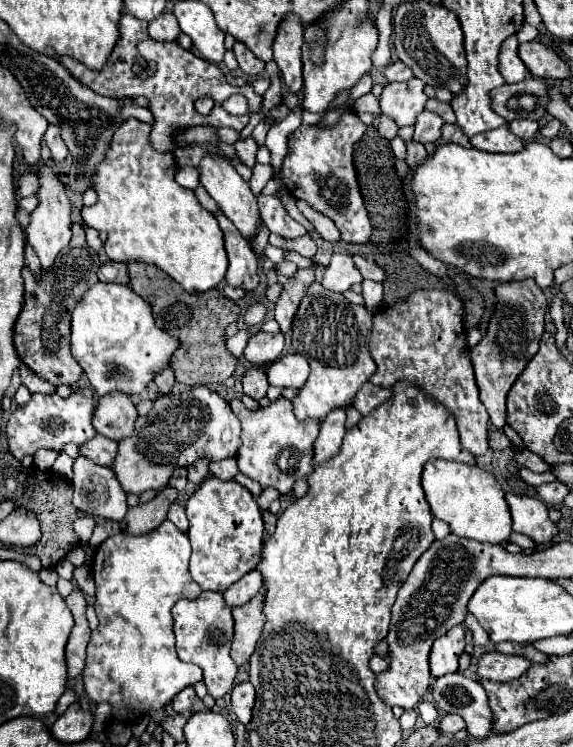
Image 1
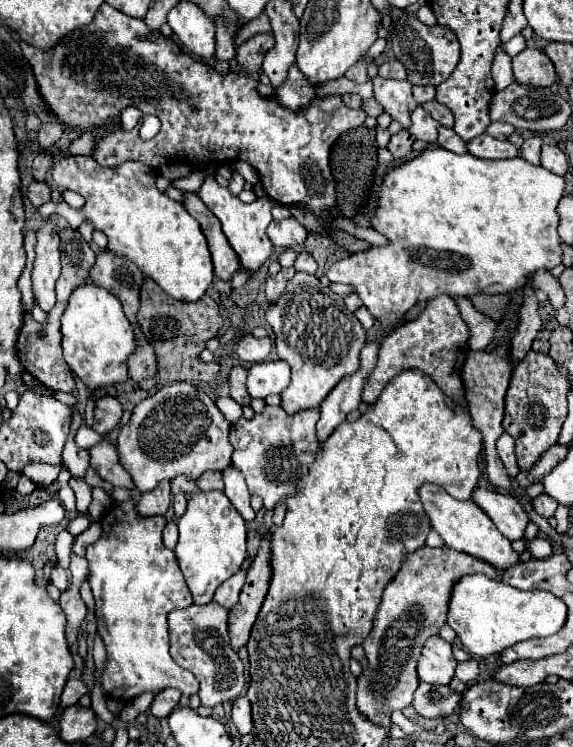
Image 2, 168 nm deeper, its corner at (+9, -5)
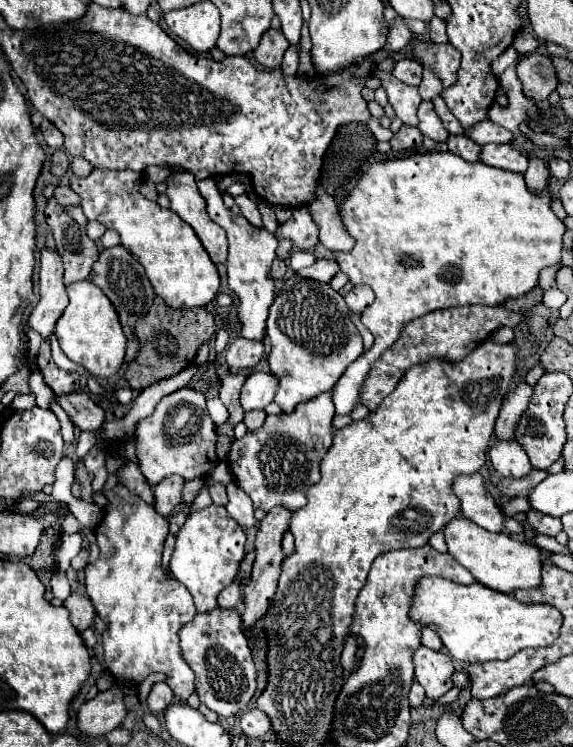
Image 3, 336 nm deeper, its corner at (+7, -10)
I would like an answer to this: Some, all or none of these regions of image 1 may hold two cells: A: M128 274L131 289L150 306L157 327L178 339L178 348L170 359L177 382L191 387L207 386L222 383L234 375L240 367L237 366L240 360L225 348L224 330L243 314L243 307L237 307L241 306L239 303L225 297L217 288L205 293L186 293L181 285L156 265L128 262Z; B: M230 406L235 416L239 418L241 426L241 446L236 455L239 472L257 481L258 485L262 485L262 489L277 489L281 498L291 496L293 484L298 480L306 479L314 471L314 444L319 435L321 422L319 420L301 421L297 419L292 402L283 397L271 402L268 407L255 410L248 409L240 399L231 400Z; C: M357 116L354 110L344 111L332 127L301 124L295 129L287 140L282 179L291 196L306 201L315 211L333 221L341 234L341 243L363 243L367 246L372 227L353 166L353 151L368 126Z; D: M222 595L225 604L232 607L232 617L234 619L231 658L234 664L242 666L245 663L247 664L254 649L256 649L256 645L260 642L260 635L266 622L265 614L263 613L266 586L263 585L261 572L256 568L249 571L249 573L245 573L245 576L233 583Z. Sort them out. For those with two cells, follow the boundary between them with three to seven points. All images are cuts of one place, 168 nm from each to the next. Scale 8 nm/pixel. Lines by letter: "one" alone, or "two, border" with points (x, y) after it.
A: one
B: one
C: one
D: two, border (262, 584), (253, 596), (243, 604), (232, 608)

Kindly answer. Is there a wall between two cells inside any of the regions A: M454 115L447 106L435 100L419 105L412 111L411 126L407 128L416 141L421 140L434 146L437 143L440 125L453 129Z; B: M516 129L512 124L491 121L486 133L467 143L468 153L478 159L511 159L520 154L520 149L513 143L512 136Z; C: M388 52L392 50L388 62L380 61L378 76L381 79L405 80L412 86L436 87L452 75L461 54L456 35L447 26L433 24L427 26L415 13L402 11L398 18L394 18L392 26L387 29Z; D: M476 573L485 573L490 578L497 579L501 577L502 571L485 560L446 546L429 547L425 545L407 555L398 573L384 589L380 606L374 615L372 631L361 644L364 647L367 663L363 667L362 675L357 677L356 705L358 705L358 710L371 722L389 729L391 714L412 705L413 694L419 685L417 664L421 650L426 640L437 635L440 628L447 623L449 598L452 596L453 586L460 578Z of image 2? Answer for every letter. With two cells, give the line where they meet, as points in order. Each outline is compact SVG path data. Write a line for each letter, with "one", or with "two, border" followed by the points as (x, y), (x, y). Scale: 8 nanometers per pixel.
A: two, border (423, 105), (431, 115), (440, 124)
B: two, border (486, 133), (499, 139), (511, 139)
C: two, border (390, 57), (397, 59), (402, 64), (407, 78)
D: one

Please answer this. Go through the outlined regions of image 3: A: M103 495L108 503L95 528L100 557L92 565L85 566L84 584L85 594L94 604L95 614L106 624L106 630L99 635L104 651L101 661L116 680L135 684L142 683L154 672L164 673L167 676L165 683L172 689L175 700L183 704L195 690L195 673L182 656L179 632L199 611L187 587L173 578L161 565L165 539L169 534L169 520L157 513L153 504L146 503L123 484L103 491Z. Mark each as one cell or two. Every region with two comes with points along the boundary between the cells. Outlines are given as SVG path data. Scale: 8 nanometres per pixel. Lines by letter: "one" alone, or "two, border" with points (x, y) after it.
A: one

